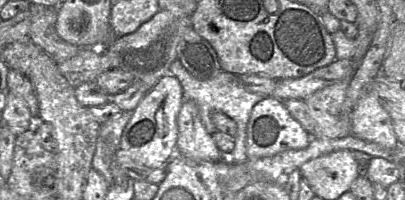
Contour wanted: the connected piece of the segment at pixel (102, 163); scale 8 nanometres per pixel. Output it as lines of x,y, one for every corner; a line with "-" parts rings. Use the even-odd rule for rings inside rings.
121,111
117,116
100,125
96,150
92,158
93,168
112,184
109,165
119,147
123,130
133,111

